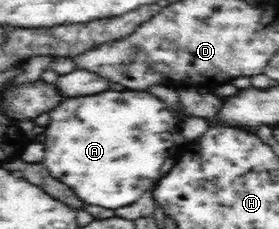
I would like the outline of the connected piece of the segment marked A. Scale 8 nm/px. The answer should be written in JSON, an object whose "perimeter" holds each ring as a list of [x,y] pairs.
{"perimeter":[[[98,92],[92,96],[80,96],[80,98],[68,98],[62,100],[56,108],[50,110],[50,124],[46,126],[44,134],[44,166],[52,172],[52,176],[74,188],[74,192],[86,202],[94,206],[104,206],[104,208],[122,208],[130,206],[138,198],[142,198],[152,186],[154,180],[160,178],[162,166],[174,144],[166,140],[166,132],[176,132],[180,120],[168,110],[168,106],[158,100],[156,96],[148,92]]]}

